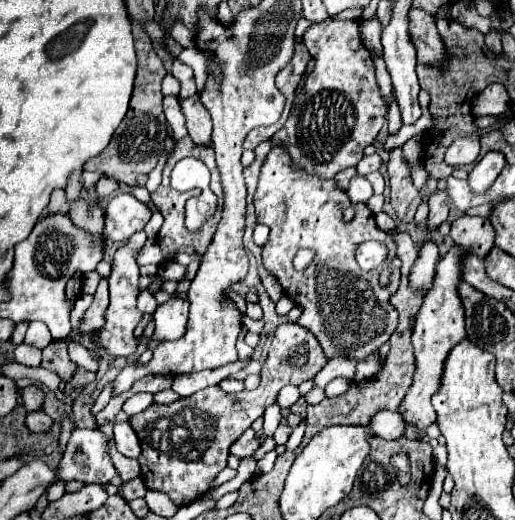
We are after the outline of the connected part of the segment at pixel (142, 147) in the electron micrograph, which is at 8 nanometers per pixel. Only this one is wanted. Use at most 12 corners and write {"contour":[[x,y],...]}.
{"contour":[[133,20],[139,68],[129,112],[85,170],[129,186],[165,150],[167,70]]}

